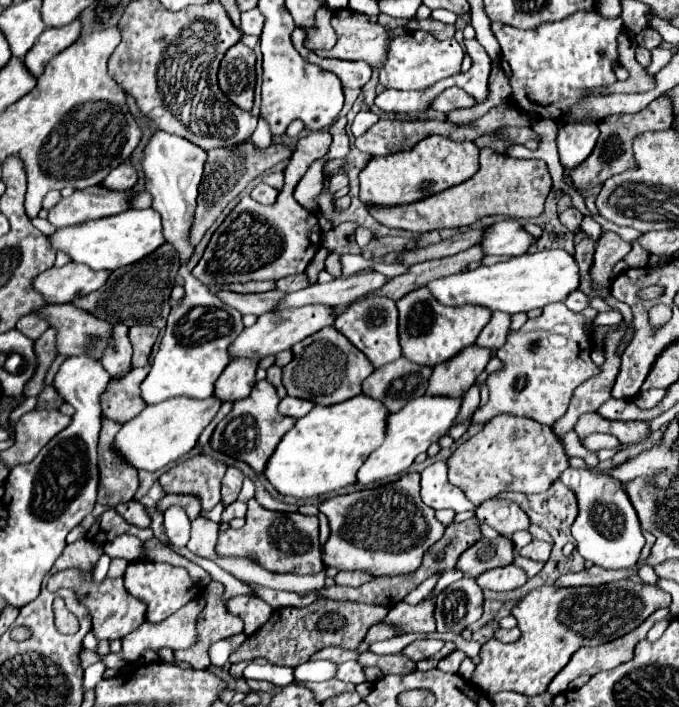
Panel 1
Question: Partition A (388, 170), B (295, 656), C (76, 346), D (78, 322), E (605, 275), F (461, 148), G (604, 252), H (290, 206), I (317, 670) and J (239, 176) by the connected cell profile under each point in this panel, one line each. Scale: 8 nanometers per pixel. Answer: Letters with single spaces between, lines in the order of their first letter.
A F
B
C D
E G
H
I
J

